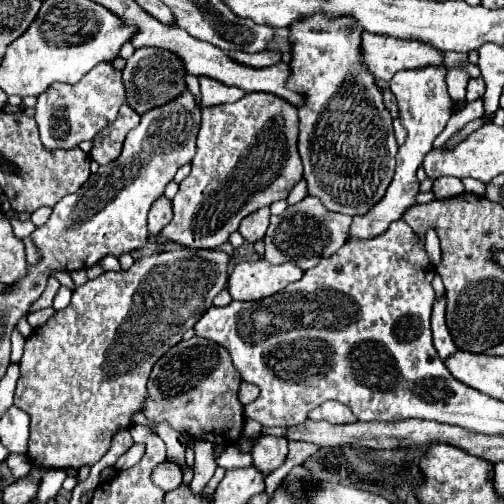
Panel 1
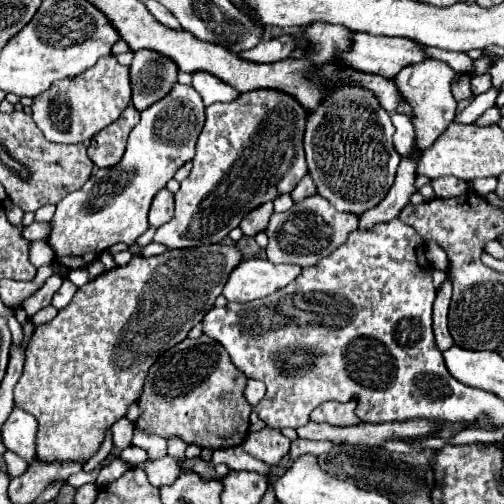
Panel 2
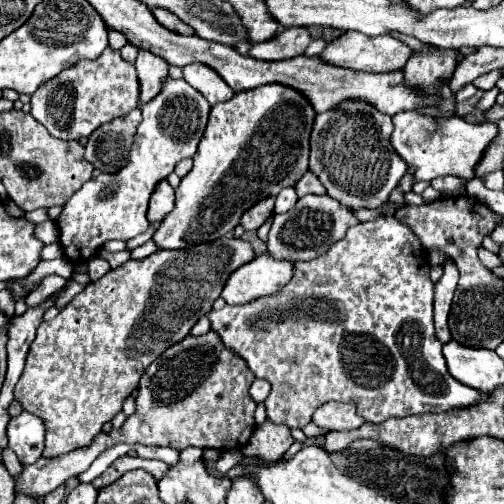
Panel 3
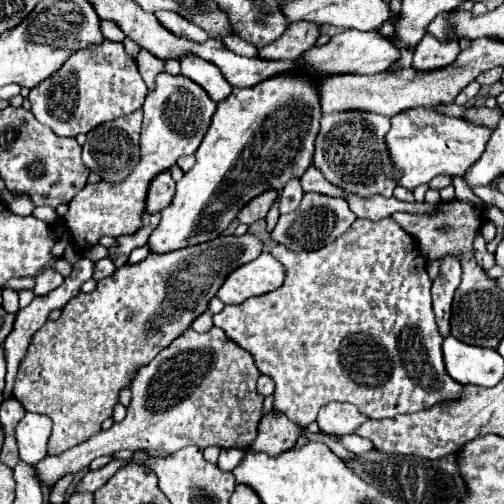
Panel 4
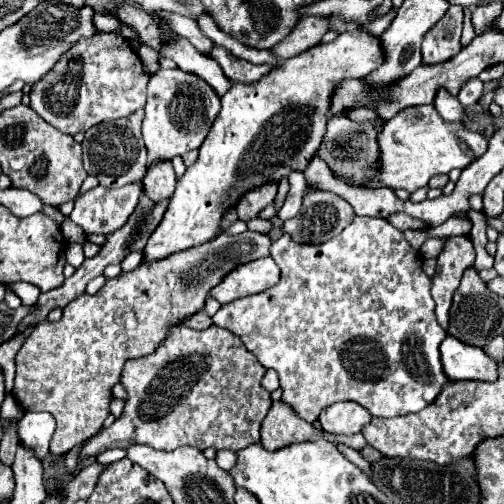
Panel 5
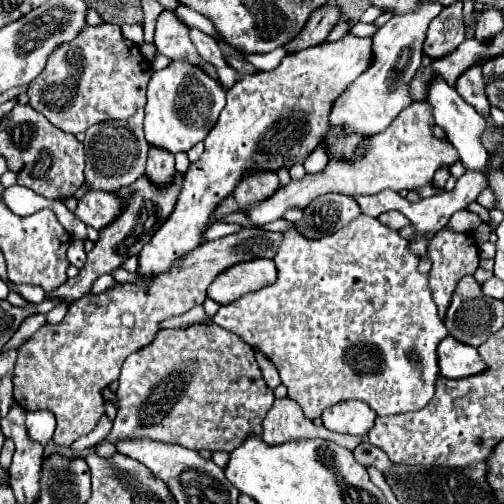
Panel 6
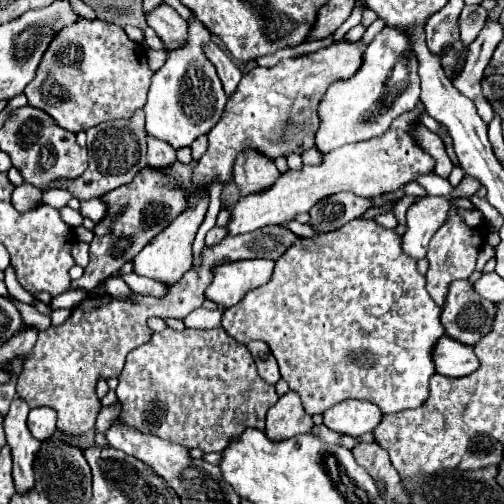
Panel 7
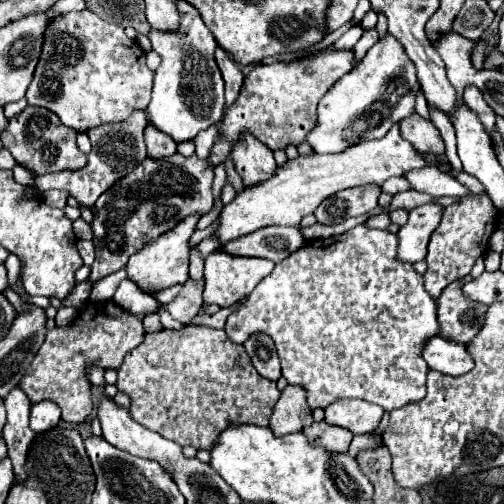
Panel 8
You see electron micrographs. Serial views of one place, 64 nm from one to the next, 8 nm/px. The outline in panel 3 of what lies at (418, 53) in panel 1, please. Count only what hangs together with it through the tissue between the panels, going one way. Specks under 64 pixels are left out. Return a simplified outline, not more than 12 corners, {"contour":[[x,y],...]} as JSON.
{"contour":[[344,32],[322,60],[364,72],[402,70],[414,54],[392,36]]}

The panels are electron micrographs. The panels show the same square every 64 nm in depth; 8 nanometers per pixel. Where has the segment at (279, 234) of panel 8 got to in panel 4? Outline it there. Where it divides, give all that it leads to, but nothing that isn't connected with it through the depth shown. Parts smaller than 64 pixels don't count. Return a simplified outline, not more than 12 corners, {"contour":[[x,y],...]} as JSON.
{"contour":[[250,234],[150,254],[74,296],[20,364],[48,454],[262,254]]}

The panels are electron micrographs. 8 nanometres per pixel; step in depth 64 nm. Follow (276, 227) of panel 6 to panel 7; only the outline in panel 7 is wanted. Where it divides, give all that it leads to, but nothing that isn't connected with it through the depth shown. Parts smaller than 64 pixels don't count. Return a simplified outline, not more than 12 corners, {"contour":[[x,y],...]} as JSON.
{"contour":[[296,220],[281,226],[288,228],[300,238],[318,235],[309,224]]}

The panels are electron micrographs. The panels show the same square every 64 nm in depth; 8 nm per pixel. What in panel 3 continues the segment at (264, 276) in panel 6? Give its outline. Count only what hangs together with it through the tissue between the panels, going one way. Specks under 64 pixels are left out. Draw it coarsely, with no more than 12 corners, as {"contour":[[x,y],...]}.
{"contour":[[254,256],[228,278],[226,304],[270,296],[292,280],[292,262]]}

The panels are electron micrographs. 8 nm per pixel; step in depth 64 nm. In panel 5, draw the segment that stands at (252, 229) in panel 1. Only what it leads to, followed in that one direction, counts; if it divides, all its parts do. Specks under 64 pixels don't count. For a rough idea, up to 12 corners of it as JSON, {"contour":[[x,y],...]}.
{"contour":[[278,184],[248,192],[236,206],[244,222],[272,204]]}

